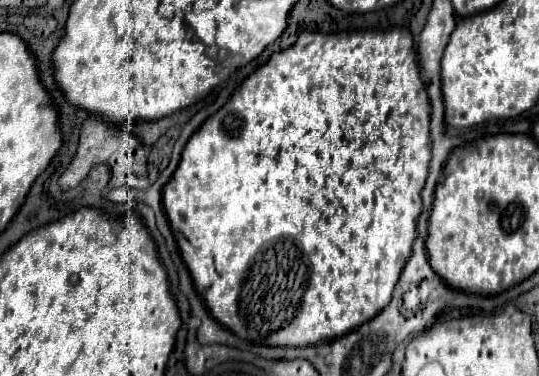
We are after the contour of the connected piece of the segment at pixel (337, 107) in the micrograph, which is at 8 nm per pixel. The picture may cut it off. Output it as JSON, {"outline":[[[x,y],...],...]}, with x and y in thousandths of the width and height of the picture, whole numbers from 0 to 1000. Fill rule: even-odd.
{"outline":[[[759,77],[610,93],[562,88],[544,125],[506,141],[488,178],[466,194],[429,263],[373,332],[373,359],[354,359],[328,455],[299,503],[302,551],[340,699],[395,848],[447,902],[495,923],[570,923],[599,902],[633,896],[692,848],[725,801],[733,753],[763,678],[774,577],[781,566],[781,503],[800,428],[796,301],[796,258],[777,205]]]}

